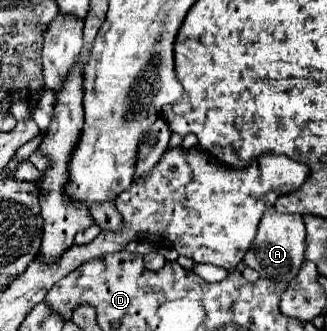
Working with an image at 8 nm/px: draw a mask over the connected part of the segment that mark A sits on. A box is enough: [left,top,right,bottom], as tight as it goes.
[244,208,306,282]

